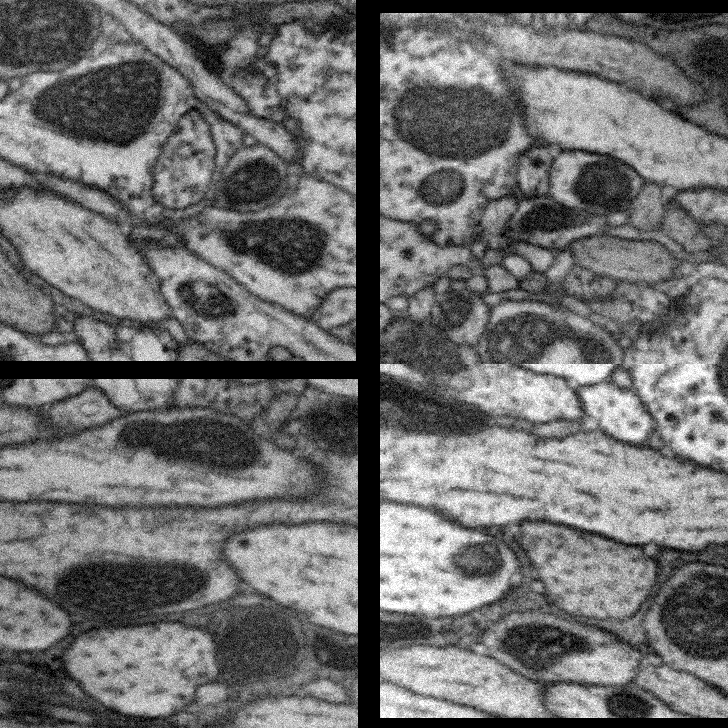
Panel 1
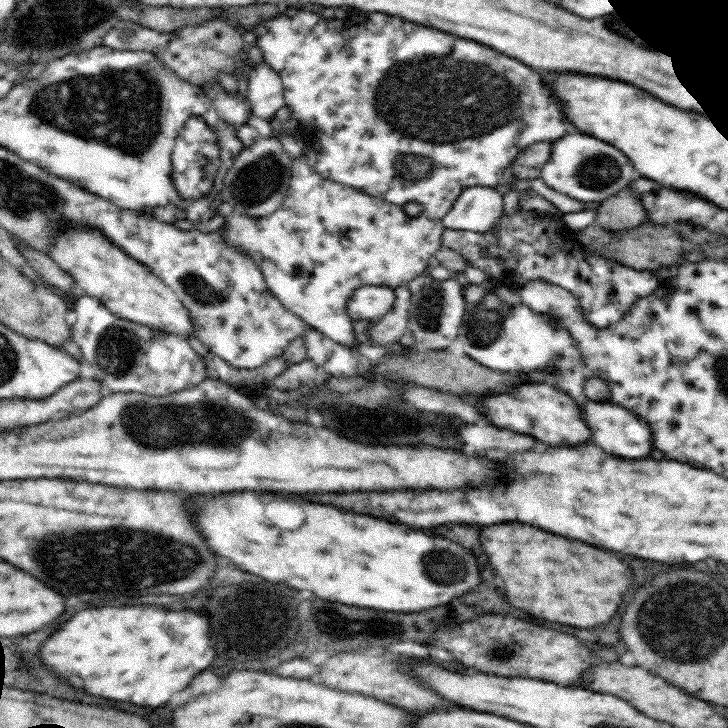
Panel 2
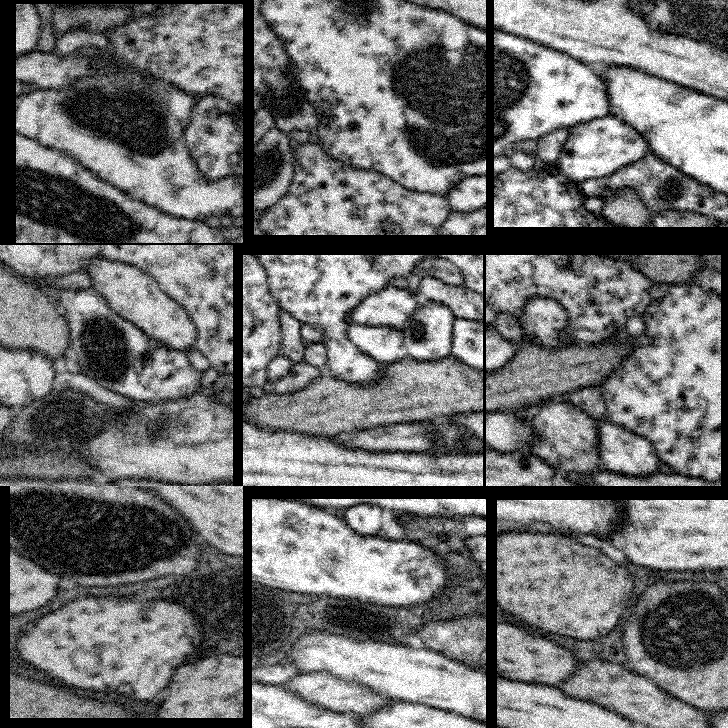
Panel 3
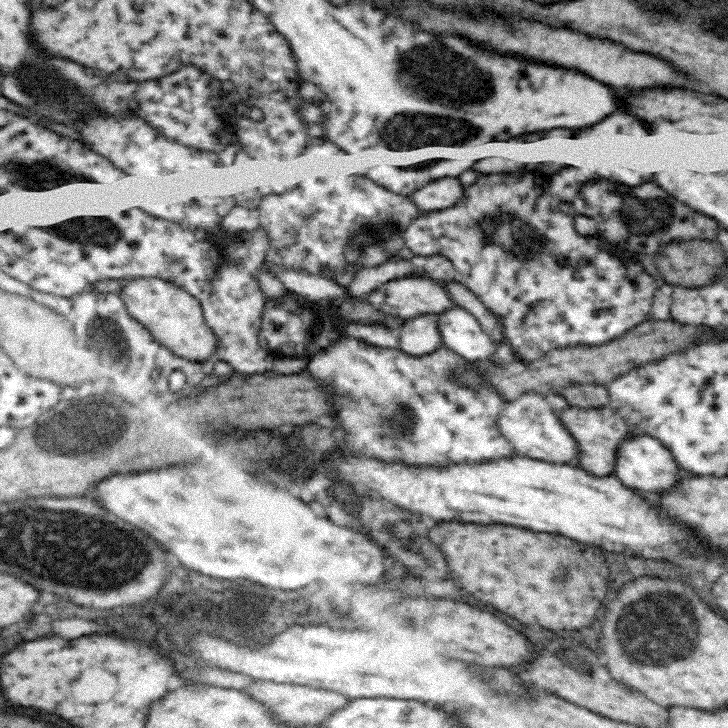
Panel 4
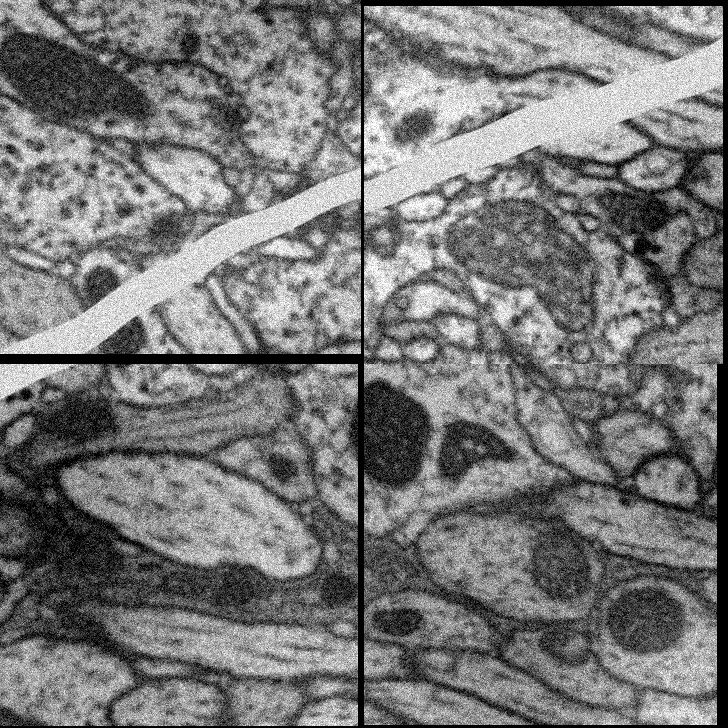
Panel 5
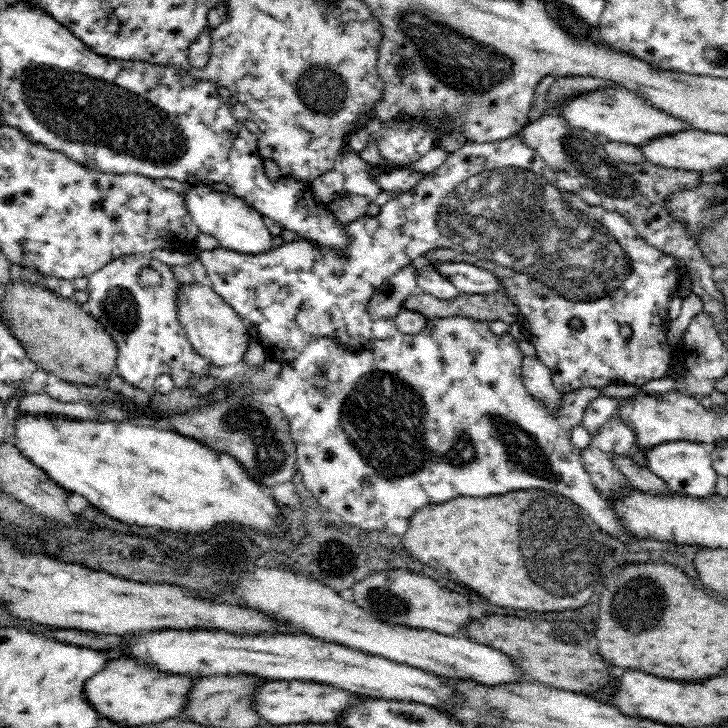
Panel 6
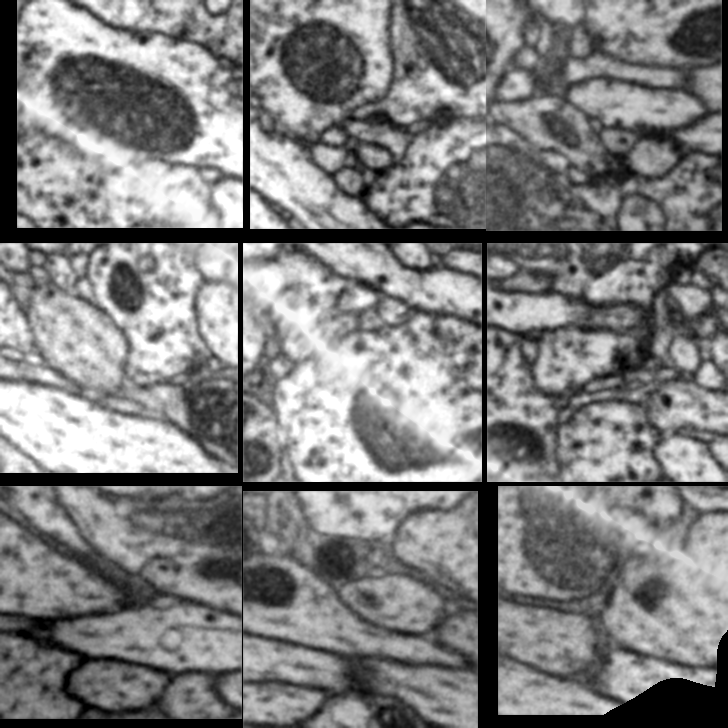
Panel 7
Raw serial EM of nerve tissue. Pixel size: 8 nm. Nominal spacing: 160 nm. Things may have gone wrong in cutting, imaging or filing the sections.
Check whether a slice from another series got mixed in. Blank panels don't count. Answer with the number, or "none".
none

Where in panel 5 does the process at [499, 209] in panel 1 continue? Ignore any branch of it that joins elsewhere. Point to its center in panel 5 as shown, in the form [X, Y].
[420, 208]

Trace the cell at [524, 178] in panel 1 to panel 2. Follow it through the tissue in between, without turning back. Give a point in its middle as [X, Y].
[528, 166]

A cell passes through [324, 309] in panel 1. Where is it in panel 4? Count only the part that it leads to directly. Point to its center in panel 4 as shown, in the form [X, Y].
[406, 297]

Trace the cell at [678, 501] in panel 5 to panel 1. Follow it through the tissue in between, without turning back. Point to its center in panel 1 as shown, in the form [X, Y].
[621, 413]

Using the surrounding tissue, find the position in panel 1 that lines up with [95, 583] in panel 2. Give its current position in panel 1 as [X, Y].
[88, 598]

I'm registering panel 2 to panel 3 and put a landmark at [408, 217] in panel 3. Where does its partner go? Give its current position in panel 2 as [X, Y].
[397, 225]

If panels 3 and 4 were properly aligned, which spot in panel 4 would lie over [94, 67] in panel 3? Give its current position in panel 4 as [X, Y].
[71, 48]

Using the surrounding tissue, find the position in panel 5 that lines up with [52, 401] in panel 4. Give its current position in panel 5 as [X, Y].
[45, 396]

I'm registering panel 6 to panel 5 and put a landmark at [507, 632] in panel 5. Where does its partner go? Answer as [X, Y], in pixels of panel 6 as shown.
[514, 626]

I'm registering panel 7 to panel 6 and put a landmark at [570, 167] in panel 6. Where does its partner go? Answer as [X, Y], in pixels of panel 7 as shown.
[557, 150]

